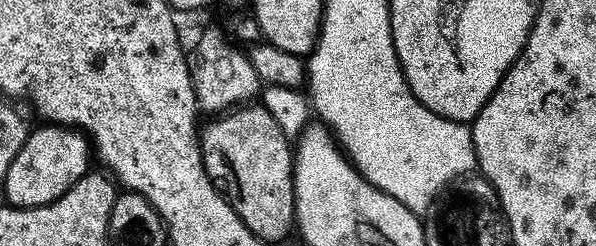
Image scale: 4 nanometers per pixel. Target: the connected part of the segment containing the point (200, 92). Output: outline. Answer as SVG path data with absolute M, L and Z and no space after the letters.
M209 29L202 35L201 42L197 45L197 58L194 56L191 61L193 90L197 103L204 112L206 109L207 112L213 113L209 115L221 115L242 103L252 102L249 100L257 92L258 96L263 89L261 77L249 61L248 52L241 50L240 53L235 47L237 45L221 29L220 31Z

